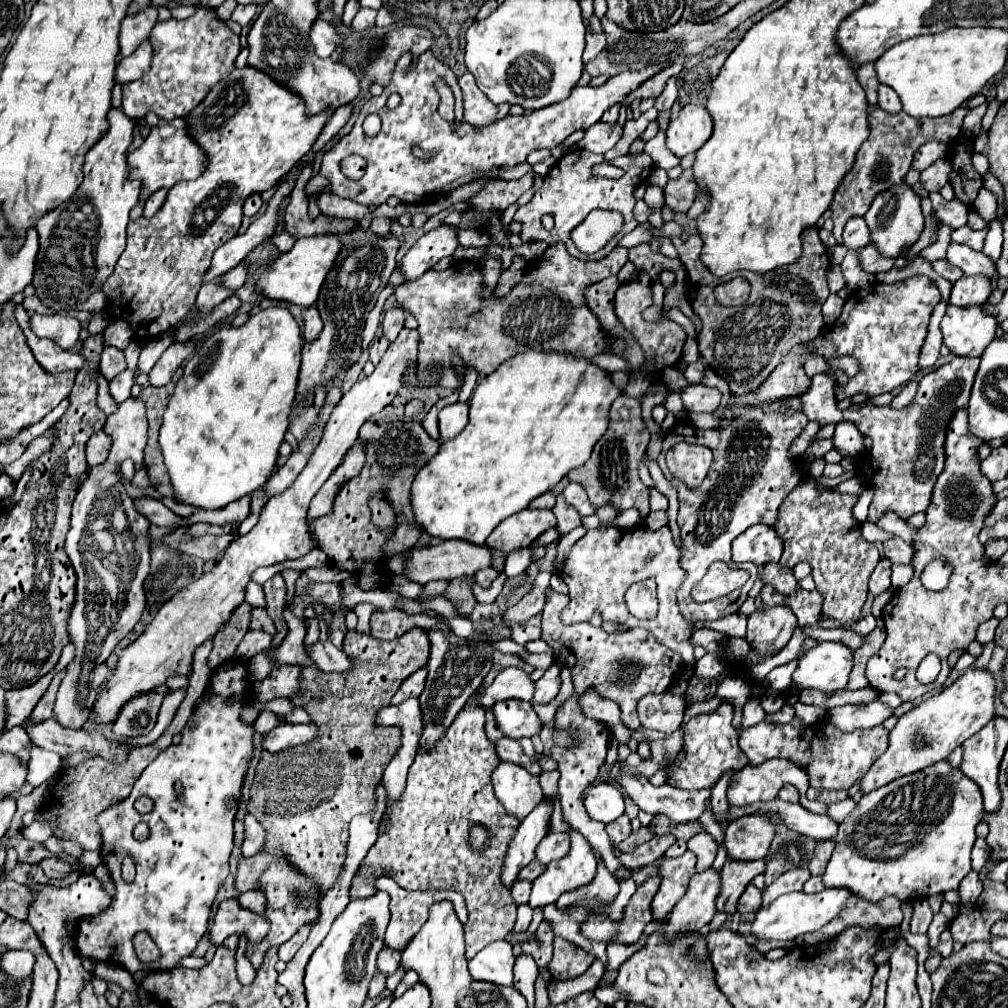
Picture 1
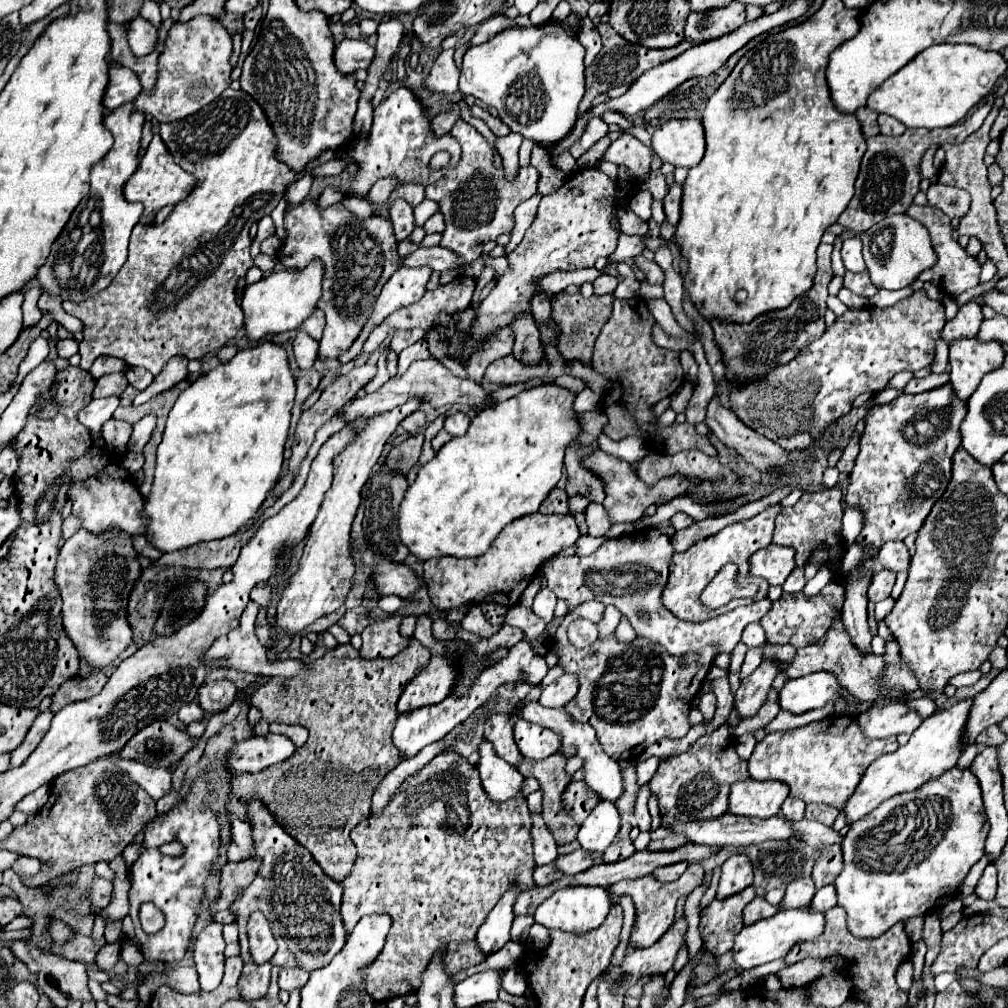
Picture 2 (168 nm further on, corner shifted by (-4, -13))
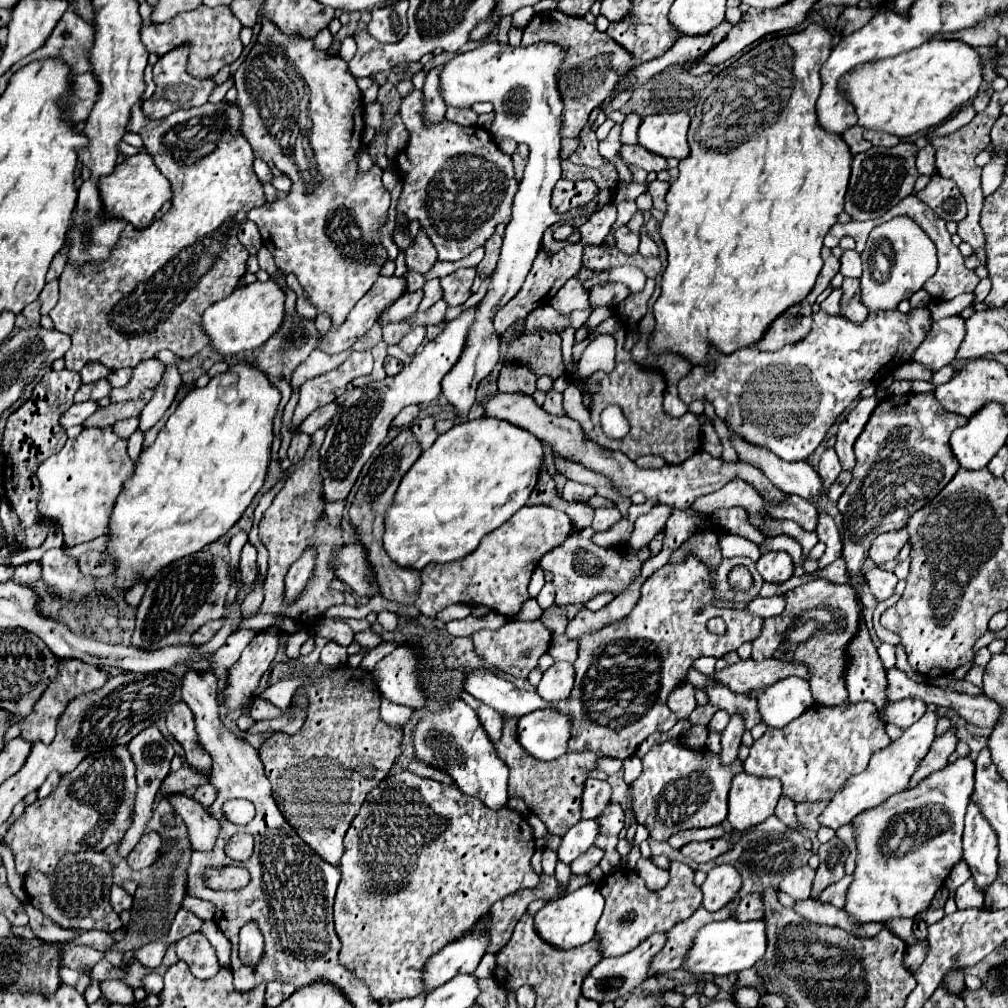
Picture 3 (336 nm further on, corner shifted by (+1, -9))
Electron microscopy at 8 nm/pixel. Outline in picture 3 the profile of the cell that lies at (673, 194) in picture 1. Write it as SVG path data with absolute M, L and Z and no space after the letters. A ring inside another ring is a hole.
M660 180L650 182L648 194L652 196L654 208L656 208L656 210L660 210L660 212L666 212L666 202L664 202L664 196L666 196L668 188L670 188L670 184L668 184L668 182L660 182Z

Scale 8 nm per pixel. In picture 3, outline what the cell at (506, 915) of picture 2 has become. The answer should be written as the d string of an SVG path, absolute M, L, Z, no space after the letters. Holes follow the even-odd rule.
M472 930L466 932L464 938L450 942L444 946L436 956L428 958L424 964L424 994L430 994L438 986L452 980L452 976L476 970L478 962L482 960L488 948L488 934L486 930Z

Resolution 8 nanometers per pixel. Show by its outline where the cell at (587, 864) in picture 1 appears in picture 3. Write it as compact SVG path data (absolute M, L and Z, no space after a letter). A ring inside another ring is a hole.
M586 884L558 900L548 902L542 910L538 910L538 914L534 916L534 928L542 940L546 940L548 944L560 950L576 948L594 938L594 930L602 916L602 910L604 910L604 898L598 892L598 886Z

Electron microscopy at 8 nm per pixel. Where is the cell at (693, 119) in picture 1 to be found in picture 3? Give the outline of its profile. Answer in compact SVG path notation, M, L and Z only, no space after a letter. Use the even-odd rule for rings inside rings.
M686 112L654 114L642 118L638 128L638 144L664 158L686 158L690 154L686 132L690 116Z

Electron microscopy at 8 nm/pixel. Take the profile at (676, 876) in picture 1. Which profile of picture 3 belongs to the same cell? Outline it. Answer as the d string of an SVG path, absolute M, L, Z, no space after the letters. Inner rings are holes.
M672 862L670 882L658 892L648 890L644 880L634 870L618 868L602 880L600 894L606 900L604 914L598 920L598 928L596 928L596 936L602 946L600 950L602 958L626 954L654 932L668 932L678 922L690 918L702 904L702 892L694 884L694 870L684 862Z

